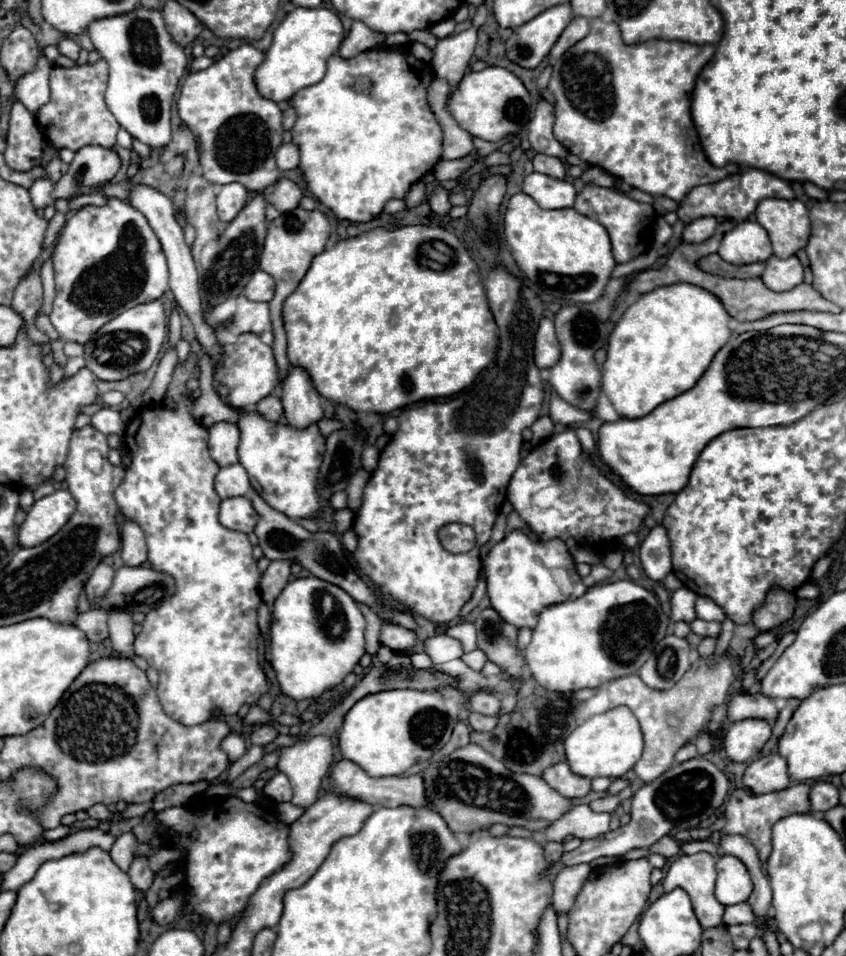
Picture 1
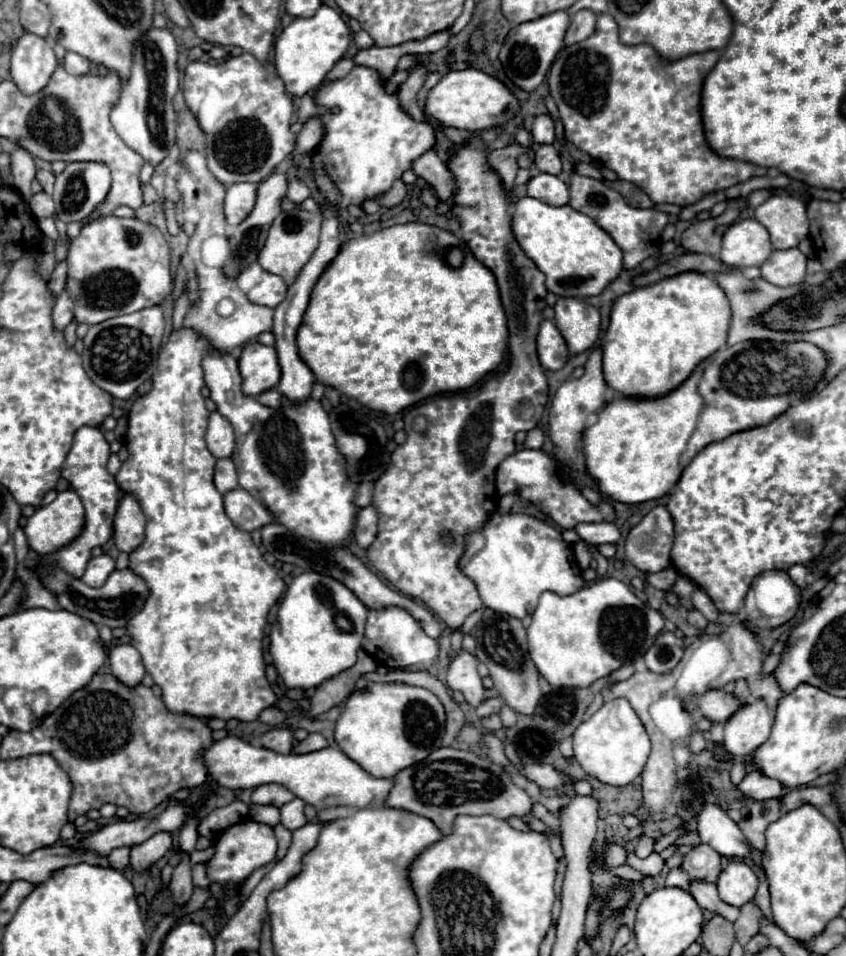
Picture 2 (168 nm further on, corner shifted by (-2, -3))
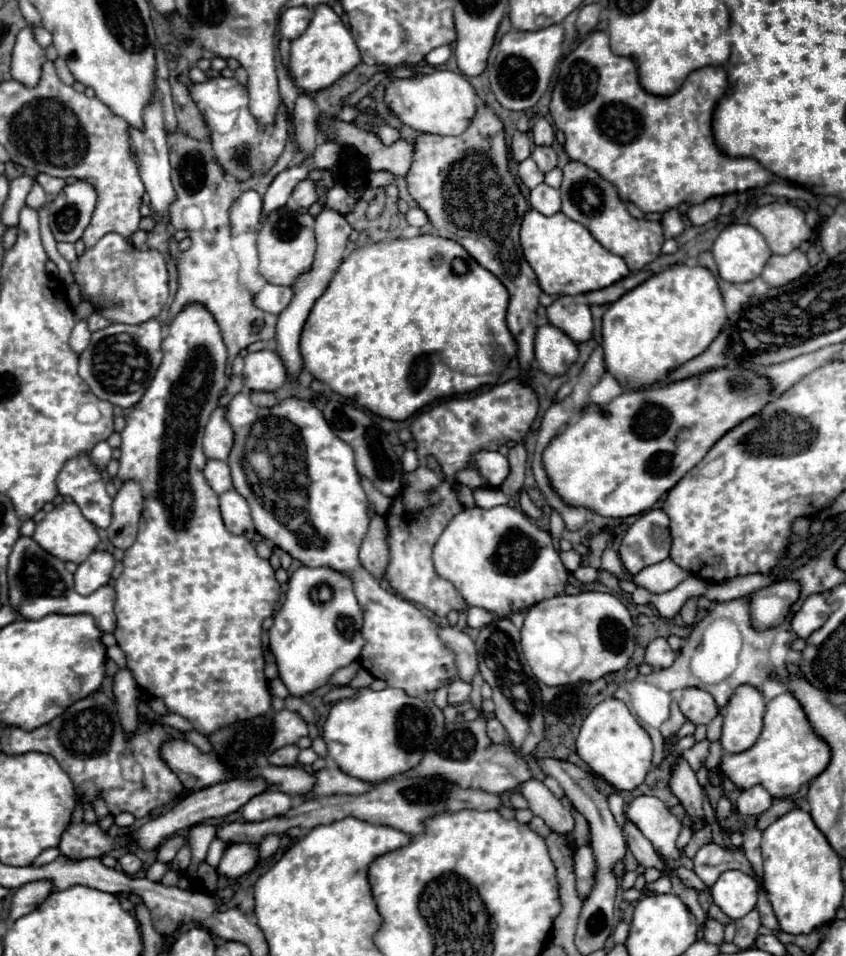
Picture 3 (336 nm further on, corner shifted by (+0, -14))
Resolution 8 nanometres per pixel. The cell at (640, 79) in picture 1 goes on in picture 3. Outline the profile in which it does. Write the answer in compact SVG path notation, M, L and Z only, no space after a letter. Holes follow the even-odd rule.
M596 30L596 32L588 34L586 38L582 38L578 42L578 46L560 62L558 80L556 80L556 86L552 90L552 100L550 100L550 114L552 114L554 126L566 134L564 150L570 156L570 160L582 162L582 164L590 166L592 170L596 170L606 182L616 186L616 190L618 190L622 200L634 202L642 212L668 212L672 208L678 208L684 202L690 204L690 206L692 204L702 204L702 202L706 202L706 200L710 200L714 196L726 196L726 194L732 194L732 192L746 192L750 188L764 188L770 182L772 174L768 170L764 170L756 160L750 160L750 158L728 158L726 154L722 154L718 150L718 146L714 142L714 136L712 136L712 112L714 112L716 102L722 98L724 90L726 90L726 72L724 72L724 68L722 66L704 66L704 68L694 70L692 74L688 74L688 78L684 80L684 84L682 84L682 88L678 92L674 92L670 96L650 94L638 82L638 70L636 70L634 60L612 54L608 34L602 32L602 30Z

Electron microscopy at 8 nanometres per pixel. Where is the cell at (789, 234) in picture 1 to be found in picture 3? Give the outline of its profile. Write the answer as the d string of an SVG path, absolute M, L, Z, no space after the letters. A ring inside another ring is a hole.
M790 202L758 206L748 222L764 236L772 254L788 254L814 238L812 228L804 222L804 212Z

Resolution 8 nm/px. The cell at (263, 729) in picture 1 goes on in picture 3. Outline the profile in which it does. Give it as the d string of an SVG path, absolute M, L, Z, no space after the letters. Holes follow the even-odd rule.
M290 744L290 746L278 748L274 754L270 754L268 762L274 766L292 766L292 764L296 764L296 756L298 756L298 746Z

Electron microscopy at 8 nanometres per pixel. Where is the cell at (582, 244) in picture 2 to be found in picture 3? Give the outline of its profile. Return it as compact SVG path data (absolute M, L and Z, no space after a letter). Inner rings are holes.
M528 210L520 228L520 242L524 258L538 276L540 288L550 296L574 296L602 290L630 274L620 256L604 250L582 224L566 218L562 212L544 216L538 210Z

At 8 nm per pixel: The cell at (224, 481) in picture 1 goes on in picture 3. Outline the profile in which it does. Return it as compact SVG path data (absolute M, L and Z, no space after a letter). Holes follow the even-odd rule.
M208 460L206 468L204 468L204 476L210 484L210 488L216 494L224 494L232 488L232 474L230 474L230 466L222 460Z

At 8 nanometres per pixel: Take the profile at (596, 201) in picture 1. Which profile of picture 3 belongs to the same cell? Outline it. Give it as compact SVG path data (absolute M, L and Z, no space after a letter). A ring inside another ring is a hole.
M568 162L564 166L564 180L562 180L562 212L574 220L580 222L584 228L590 230L590 234L612 254L624 258L626 266L632 272L642 270L646 264L656 260L660 254L660 248L664 244L664 234L662 234L662 224L660 222L650 222L650 220L636 220L632 218L616 188L600 178L596 170L580 164L580 162Z

